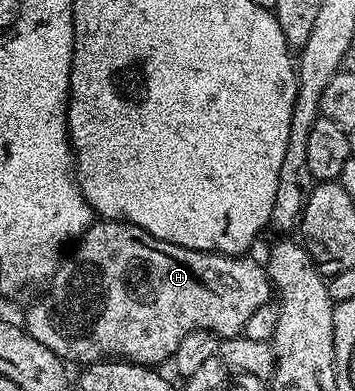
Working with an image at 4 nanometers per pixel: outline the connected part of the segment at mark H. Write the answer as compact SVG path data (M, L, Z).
M116 219L95 221L76 240L72 250L74 252L71 255L69 252L63 258L54 274L50 276L45 284L45 287L47 286L46 292L27 309L26 320L24 320L27 335L36 337L36 341L40 341L40 345L48 345L48 349L52 349L52 353L56 353L70 365L73 365L73 363L89 365L103 361L125 361L139 365L162 365L158 363L164 362L165 359L167 362L167 360L174 356L180 341L184 341L184 337L193 331L211 331L213 335L218 336L219 340L222 341L241 336L246 330L248 317L252 317L252 313L256 313L256 309L260 309L265 303L271 302L272 299L272 284L267 268L263 264L261 267L256 260L249 259L251 257L249 254L220 255L216 251L188 249L187 247L181 247L175 243L164 241L160 237L148 233L144 228L137 227L135 223L124 223Z

